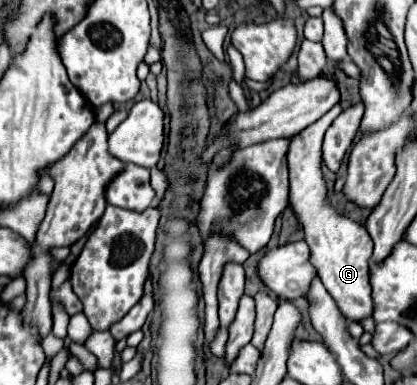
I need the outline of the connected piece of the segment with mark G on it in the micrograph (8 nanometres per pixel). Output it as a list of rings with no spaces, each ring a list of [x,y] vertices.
[[[335,105],[325,117],[303,129],[287,153],[291,189],[289,199],[297,213],[299,223],[305,229],[305,241],[311,251],[311,265],[317,269],[325,289],[335,299],[337,307],[349,321],[363,321],[373,313],[371,285],[369,285],[369,259],[373,253],[373,241],[367,229],[347,217],[341,217],[335,207],[329,203],[325,181],[321,175],[321,143],[327,127],[341,113],[341,105]]]

